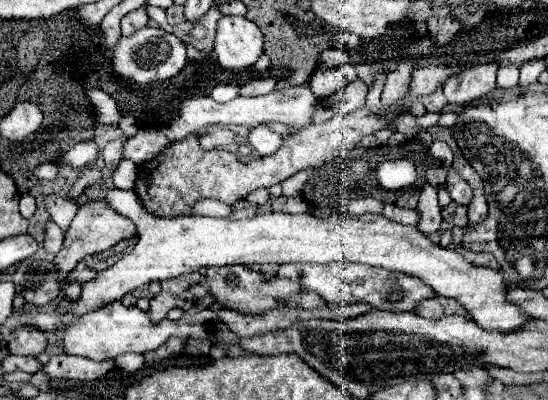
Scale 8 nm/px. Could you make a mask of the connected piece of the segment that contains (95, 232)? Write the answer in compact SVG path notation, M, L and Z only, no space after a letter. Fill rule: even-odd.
M103 200L95 202L95 204L89 204L89 206L81 206L79 212L75 214L71 226L67 228L65 232L65 240L63 240L63 250L55 256L55 264L57 264L57 272L61 272L61 276L65 278L71 270L77 268L77 264L89 256L89 254L95 254L95 252L103 252L103 250L109 250L113 244L129 238L129 236L135 236L137 234L137 228L131 220L127 220L125 216L113 212Z

